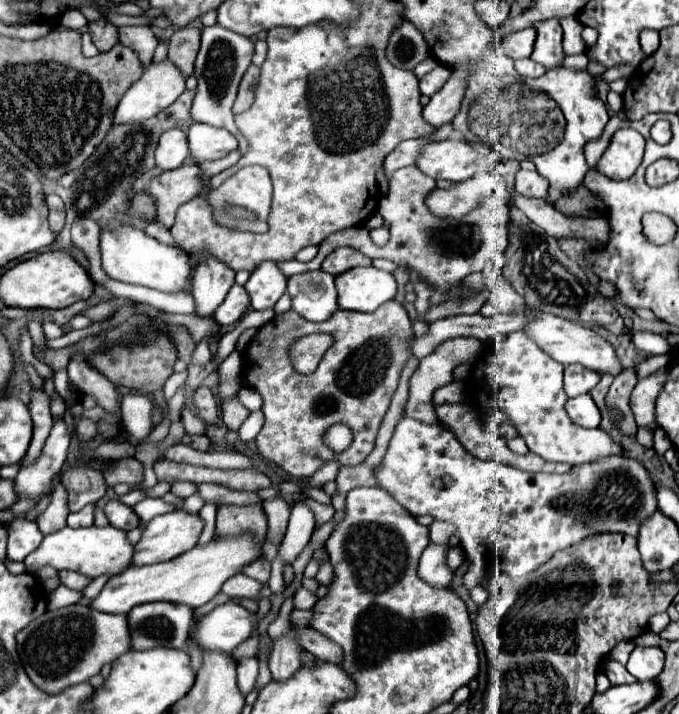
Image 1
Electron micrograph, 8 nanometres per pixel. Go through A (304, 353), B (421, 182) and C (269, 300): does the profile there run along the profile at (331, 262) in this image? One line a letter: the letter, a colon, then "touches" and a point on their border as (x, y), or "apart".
A: apart
B: touches (347, 247)
C: apart

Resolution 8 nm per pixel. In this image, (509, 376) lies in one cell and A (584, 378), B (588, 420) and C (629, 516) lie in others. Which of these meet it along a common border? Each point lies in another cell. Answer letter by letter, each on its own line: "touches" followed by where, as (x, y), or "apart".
A: touches (562, 384)
B: touches (574, 421)
C: touches (597, 461)

